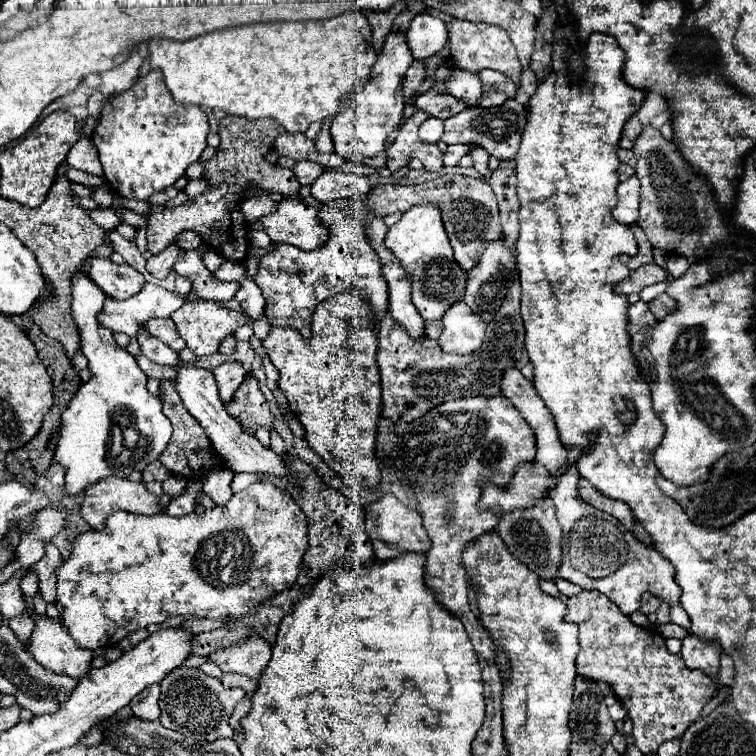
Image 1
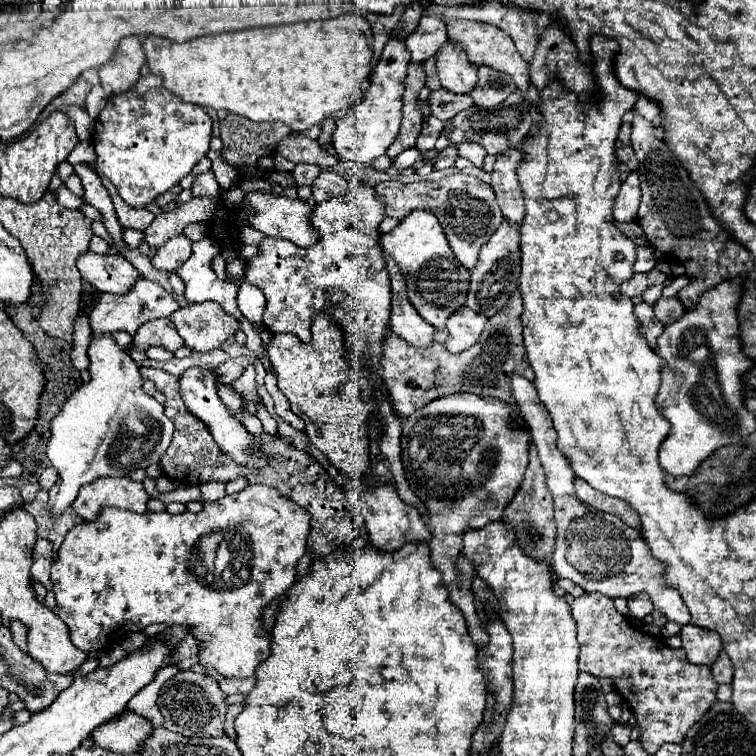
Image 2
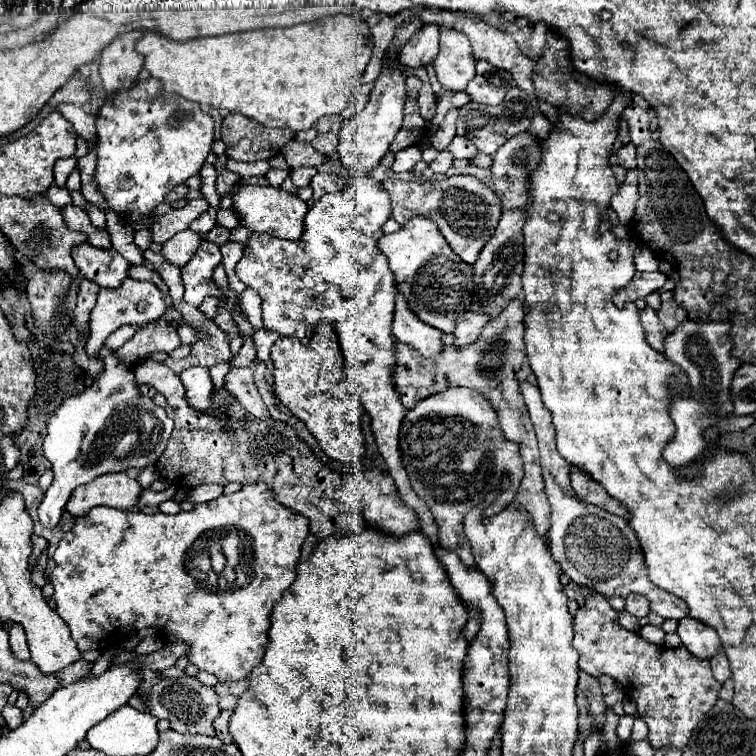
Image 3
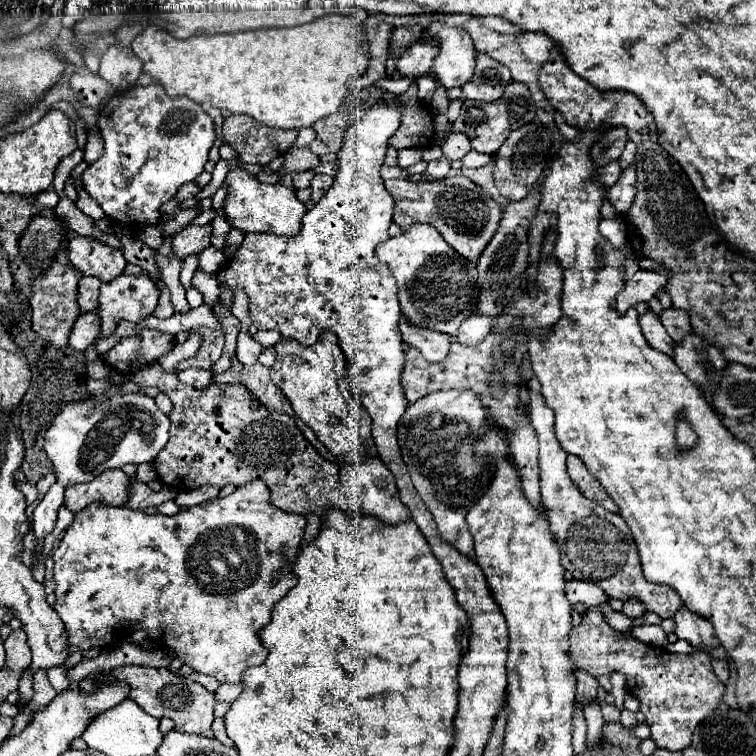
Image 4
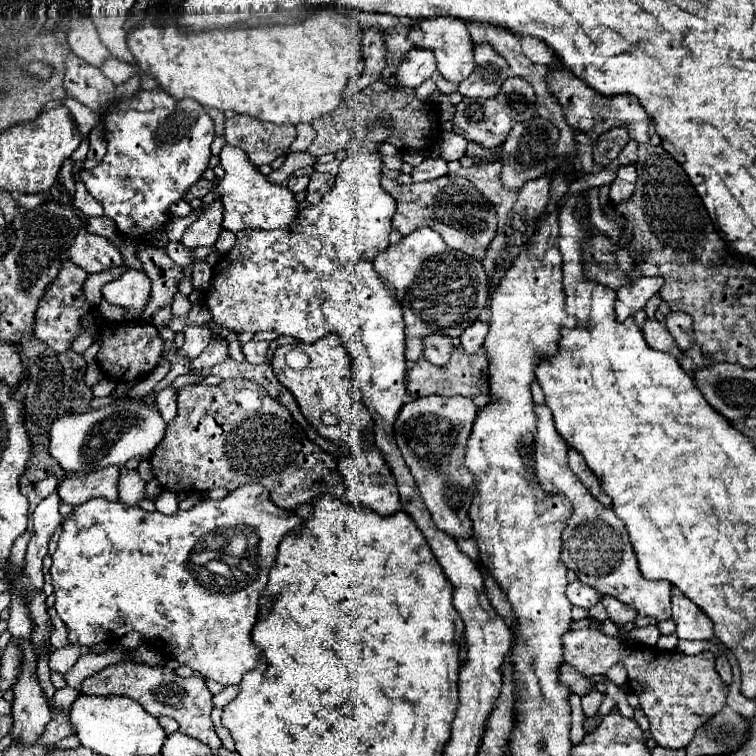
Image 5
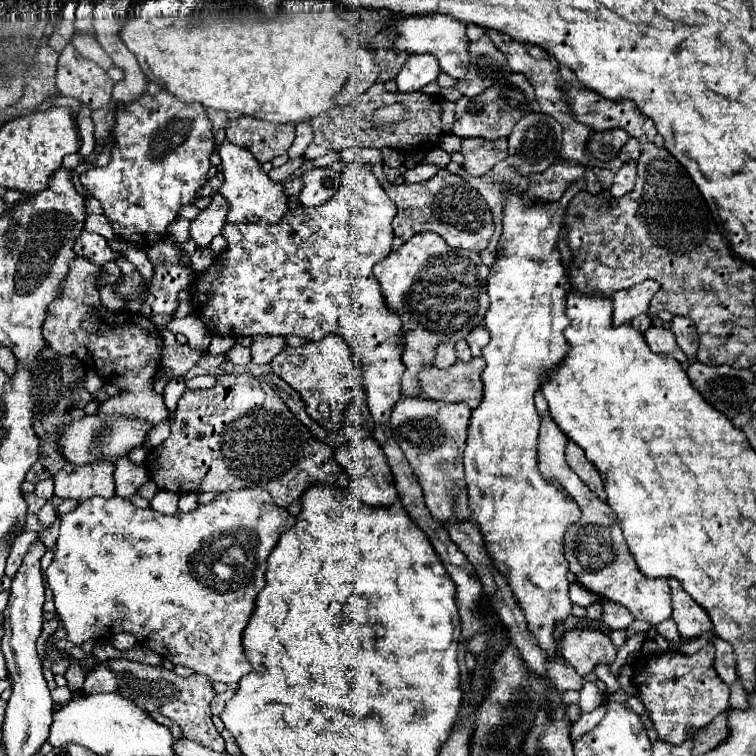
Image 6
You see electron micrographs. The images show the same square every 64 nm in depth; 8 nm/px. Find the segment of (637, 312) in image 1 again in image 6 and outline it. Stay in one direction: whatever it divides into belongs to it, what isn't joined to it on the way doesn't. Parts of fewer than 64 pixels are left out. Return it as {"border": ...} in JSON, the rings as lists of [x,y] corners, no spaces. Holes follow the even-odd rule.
{"border":[[[650,326],[644,332],[644,338],[646,338],[646,342],[648,342],[652,352],[656,352],[656,354],[670,354],[678,362],[686,362],[686,354],[678,348],[676,338],[674,338],[674,334],[668,328],[664,328],[664,326]]]}

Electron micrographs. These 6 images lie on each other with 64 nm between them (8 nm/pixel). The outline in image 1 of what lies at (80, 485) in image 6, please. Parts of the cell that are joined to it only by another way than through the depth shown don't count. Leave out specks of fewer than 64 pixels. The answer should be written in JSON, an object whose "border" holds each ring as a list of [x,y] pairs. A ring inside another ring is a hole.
{"border":[[[104,478],[92,484],[84,494],[80,512],[94,530],[104,528],[106,518],[118,510],[146,516],[164,512],[158,498],[150,494],[144,484],[130,482],[126,478]]]}

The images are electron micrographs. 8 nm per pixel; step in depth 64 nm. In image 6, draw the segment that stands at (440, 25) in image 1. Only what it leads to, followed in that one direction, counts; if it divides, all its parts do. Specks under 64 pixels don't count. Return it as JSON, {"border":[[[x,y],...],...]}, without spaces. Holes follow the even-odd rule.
{"border":[[[410,56],[402,70],[396,76],[396,84],[400,92],[420,90],[426,84],[434,82],[440,74],[440,66],[434,56]]]}

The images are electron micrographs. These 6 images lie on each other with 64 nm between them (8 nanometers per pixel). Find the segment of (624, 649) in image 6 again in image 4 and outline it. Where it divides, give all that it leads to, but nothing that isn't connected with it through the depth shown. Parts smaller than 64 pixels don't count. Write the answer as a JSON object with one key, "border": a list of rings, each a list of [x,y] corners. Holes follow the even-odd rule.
{"border":[[[614,672],[610,676],[610,682],[612,684],[612,695],[614,696],[615,699],[615,706],[623,710],[624,709],[624,698],[627,694],[626,690],[626,678],[624,675]]]}

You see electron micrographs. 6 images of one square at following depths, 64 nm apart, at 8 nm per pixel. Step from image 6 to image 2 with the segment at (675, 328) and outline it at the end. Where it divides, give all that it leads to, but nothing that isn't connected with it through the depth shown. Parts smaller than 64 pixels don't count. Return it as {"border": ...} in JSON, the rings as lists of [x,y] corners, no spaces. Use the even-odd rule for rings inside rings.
{"border":[[[660,298],[660,300],[656,302],[656,306],[652,306],[652,308],[654,308],[656,318],[658,318],[662,324],[670,324],[670,322],[674,322],[678,316],[684,314],[684,306],[682,306],[682,302],[680,302],[678,298]]]}

